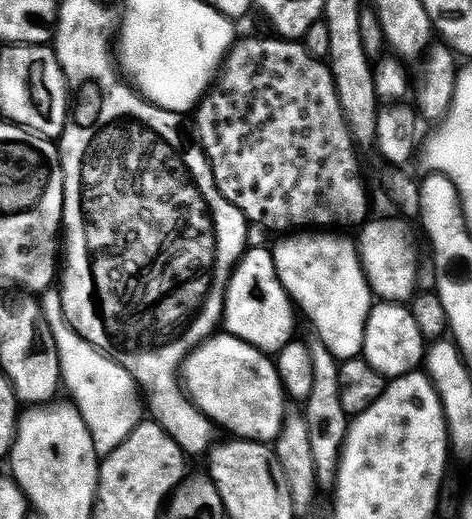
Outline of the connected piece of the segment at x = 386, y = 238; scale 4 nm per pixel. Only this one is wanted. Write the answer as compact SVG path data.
M382 216L377 221L366 220L359 236L359 252L361 255L361 266L365 269L365 278L369 286L373 288L374 298L385 303L409 303L417 296L417 241L413 238L413 229L408 220L398 219L396 216Z

